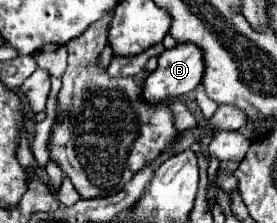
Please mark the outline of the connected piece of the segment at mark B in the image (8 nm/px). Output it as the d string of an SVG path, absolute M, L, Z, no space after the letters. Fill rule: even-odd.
M179 43L173 49L167 49L159 55L159 67L145 79L143 85L143 97L149 103L161 103L163 99L173 99L179 95L185 95L193 91L205 73L205 61L203 61L203 51L195 43Z

